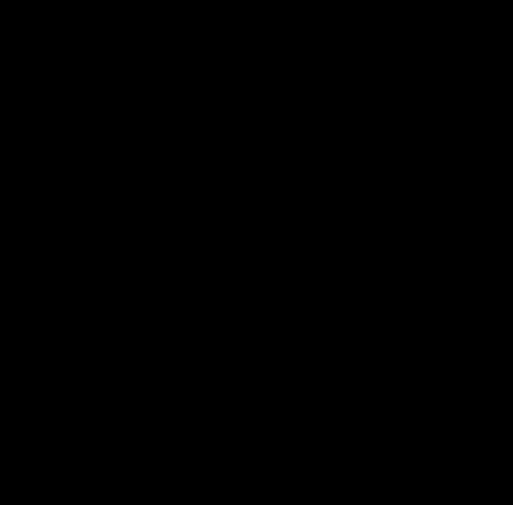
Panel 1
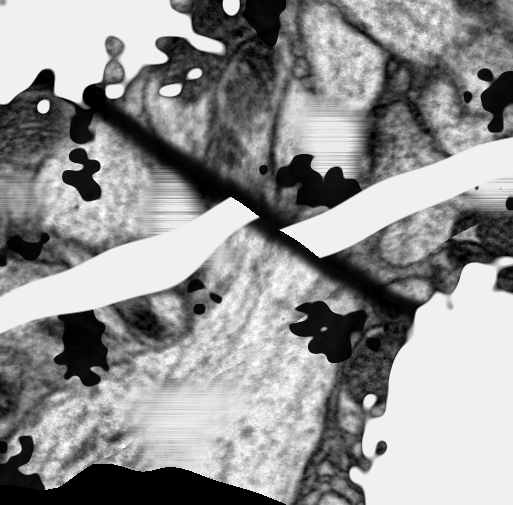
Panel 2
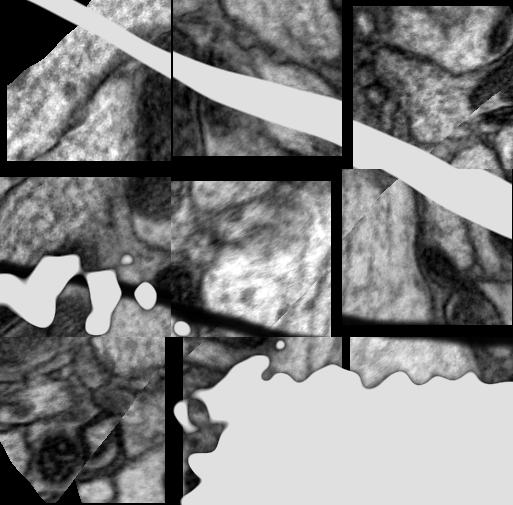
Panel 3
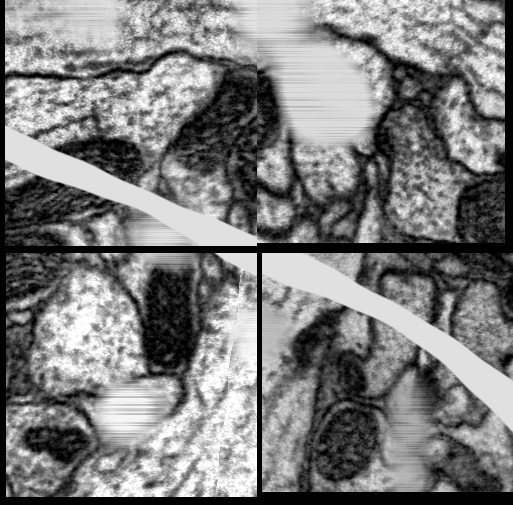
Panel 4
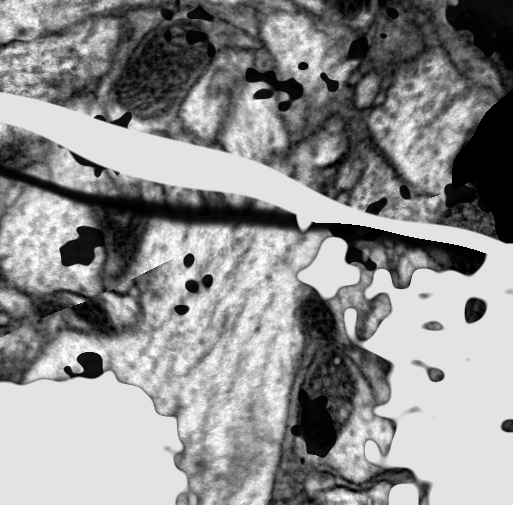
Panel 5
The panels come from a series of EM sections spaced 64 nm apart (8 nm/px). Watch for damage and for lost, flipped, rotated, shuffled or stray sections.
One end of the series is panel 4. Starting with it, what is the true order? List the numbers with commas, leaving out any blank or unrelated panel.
4, 2, 3, 5

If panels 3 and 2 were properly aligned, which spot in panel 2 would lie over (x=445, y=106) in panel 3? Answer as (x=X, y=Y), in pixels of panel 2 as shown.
(x=431, y=224)

